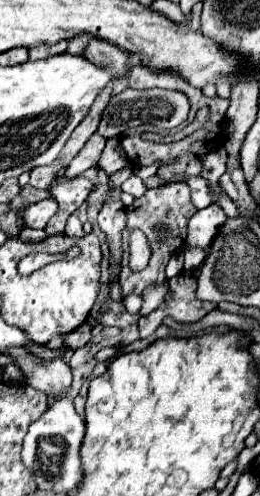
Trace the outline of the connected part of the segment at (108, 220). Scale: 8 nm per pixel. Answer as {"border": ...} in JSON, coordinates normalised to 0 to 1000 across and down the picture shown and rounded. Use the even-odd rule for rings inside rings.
{"border":[[[485,337],[442,349],[419,353],[419,385],[412,385],[412,397],[404,397],[404,409],[381,425],[381,462],[396,466],[404,482],[412,482],[412,494],[419,494],[419,510],[427,510],[427,522],[419,522],[419,591],[396,607],[396,619],[381,627],[381,635],[412,631],[419,627],[419,615],[435,611],[427,603],[427,579],[435,571],[450,567],[458,550],[465,550],[465,522],[473,522],[473,494],[465,494],[465,470],[481,462],[481,442],[488,442],[488,429],[481,429],[481,413],[465,409],[465,373],[473,365],[508,355],[508,339]]]}

